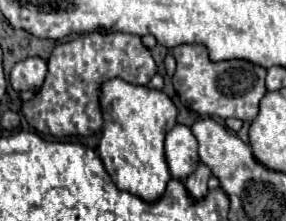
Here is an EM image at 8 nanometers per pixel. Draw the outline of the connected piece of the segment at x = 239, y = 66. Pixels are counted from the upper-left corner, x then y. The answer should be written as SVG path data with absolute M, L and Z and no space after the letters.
M179 45L173 49L177 61L177 71L173 75L173 87L181 103L199 117L235 117L241 121L253 121L259 111L259 101L267 93L265 89L265 69L249 61L209 61L205 47Z

